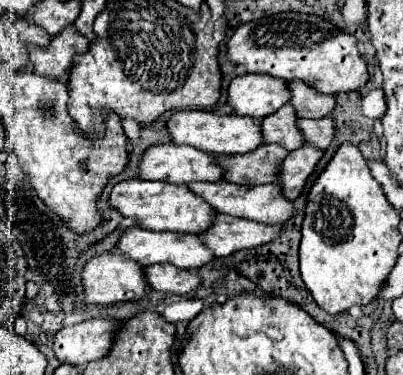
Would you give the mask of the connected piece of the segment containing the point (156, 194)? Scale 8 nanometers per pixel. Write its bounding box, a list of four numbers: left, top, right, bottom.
[110,181,214,233]

